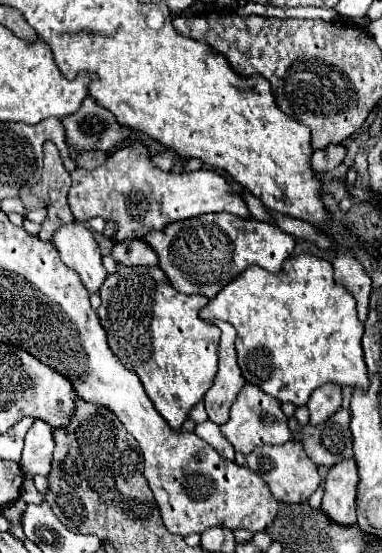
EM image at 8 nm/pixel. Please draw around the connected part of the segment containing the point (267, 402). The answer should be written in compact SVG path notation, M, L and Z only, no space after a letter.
M246 383L242 387L242 393L238 393L234 405L230 407L230 419L220 427L222 435L232 443L234 451L248 455L254 447L260 445L280 445L290 441L290 429L288 429L288 419L282 413L282 403L266 393L262 393L262 389L258 389L256 385Z

